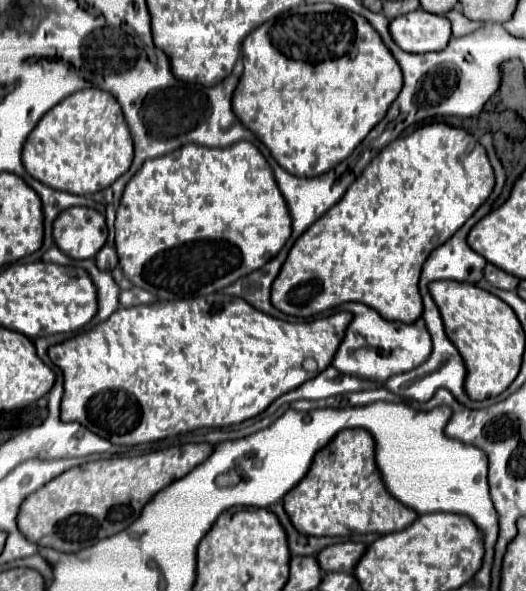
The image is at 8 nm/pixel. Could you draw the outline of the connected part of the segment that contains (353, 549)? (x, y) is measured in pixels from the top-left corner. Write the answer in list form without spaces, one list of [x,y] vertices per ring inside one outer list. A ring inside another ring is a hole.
[[[342,542],[342,544],[332,544],[324,548],[318,554],[320,568],[324,572],[352,572],[356,568],[356,562],[360,560],[362,554],[366,554],[366,544],[364,542]]]

